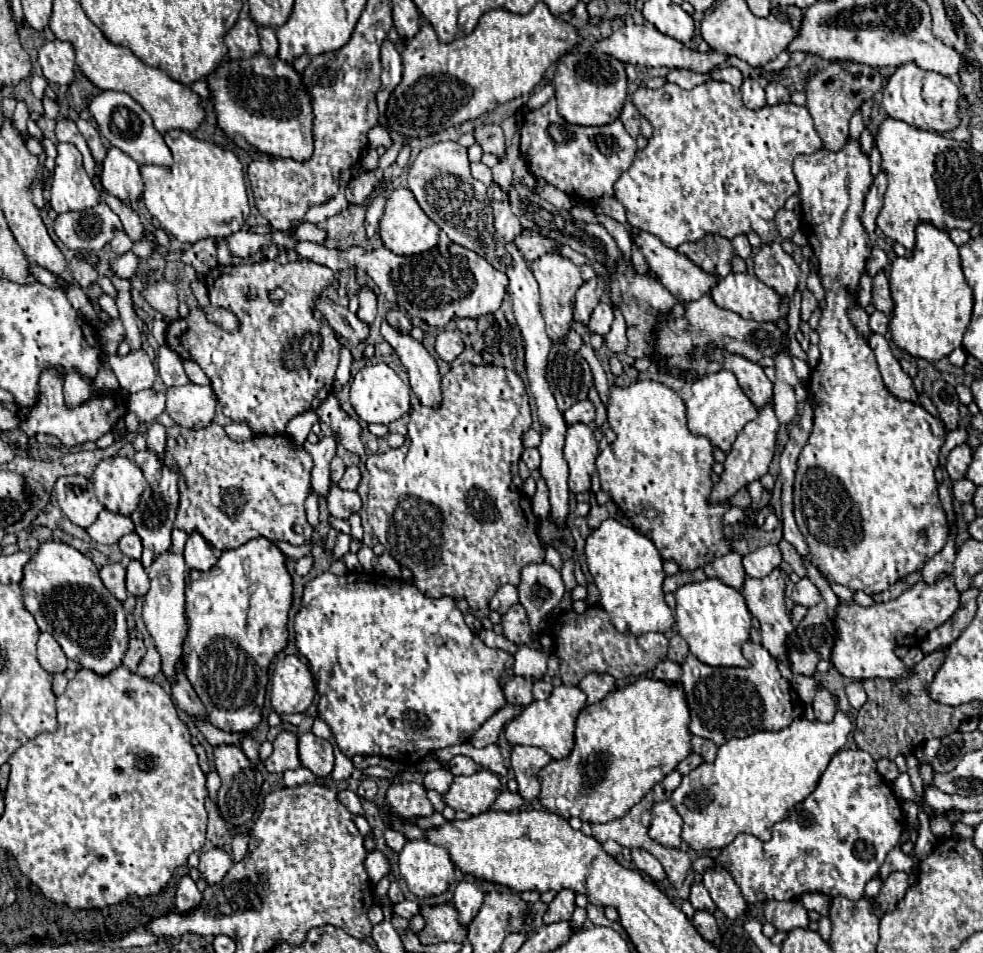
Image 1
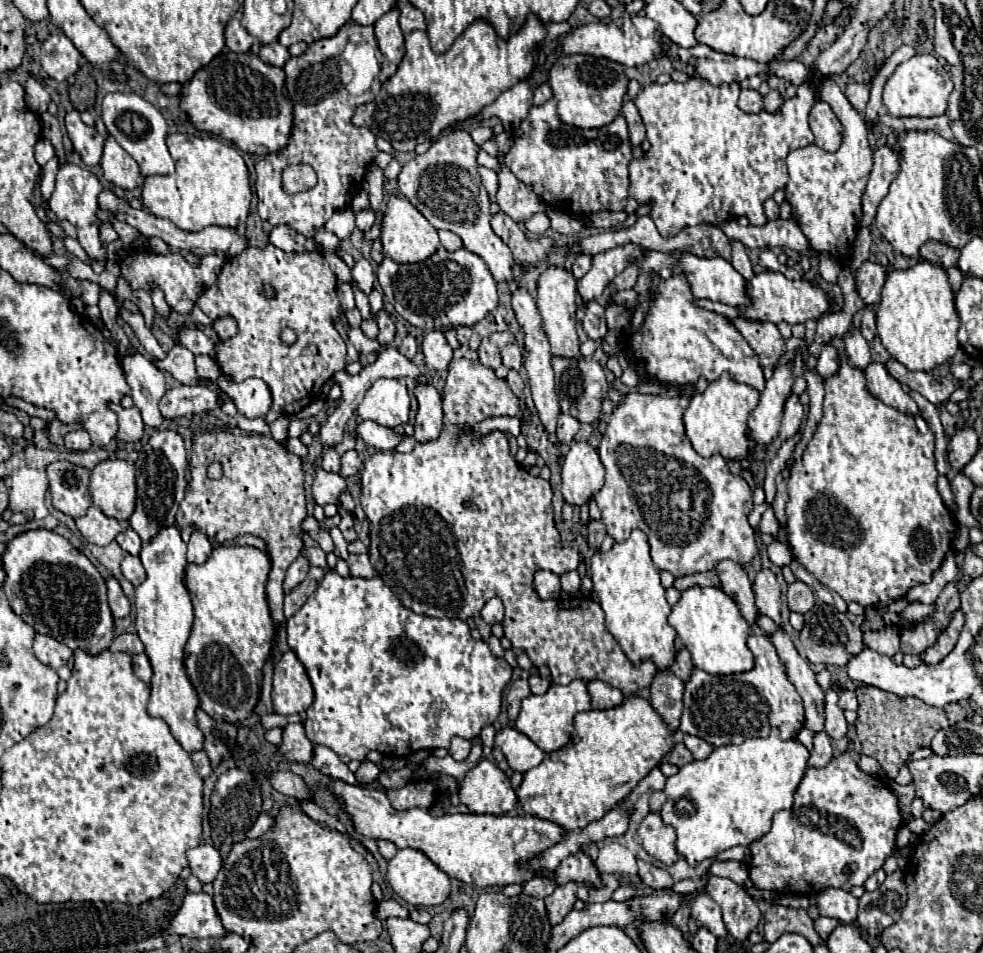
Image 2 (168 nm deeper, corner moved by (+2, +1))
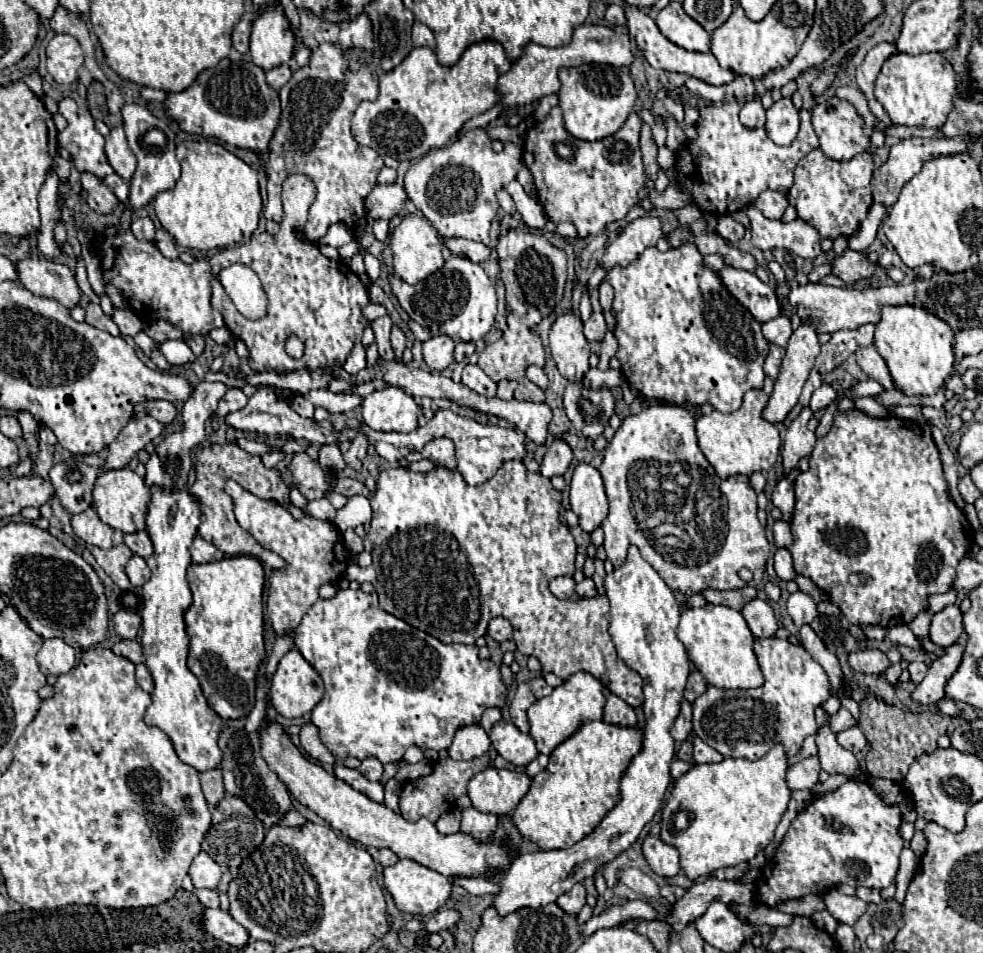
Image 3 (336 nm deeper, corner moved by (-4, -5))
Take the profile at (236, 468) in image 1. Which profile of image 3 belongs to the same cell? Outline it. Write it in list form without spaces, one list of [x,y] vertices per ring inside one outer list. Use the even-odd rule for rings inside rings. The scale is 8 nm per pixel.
[[[231,442],[231,444],[213,444],[203,448],[203,452],[199,454],[197,462],[195,462],[195,470],[197,470],[197,482],[189,488],[191,496],[195,496],[195,500],[199,502],[199,510],[201,510],[201,524],[199,524],[199,536],[205,538],[207,542],[215,544],[223,554],[227,556],[239,556],[239,554],[253,554],[257,556],[265,568],[271,570],[283,570],[287,566],[287,562],[275,554],[273,550],[261,546],[249,532],[245,532],[239,522],[235,520],[233,514],[233,498],[223,490],[223,484],[227,478],[233,478],[237,484],[241,484],[247,492],[255,494],[261,500],[275,500],[283,506],[289,506],[289,486],[283,482],[281,472],[275,468],[265,468],[261,462],[261,456],[253,456],[249,452],[245,452],[239,444]]]

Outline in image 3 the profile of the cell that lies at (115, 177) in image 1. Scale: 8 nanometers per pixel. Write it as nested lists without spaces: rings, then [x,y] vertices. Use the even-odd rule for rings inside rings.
[[[121,126],[113,128],[111,134],[105,138],[107,144],[105,144],[105,154],[107,154],[107,160],[111,164],[111,168],[125,180],[125,182],[131,182],[135,170],[137,170],[137,158],[133,156],[131,148],[127,146],[127,140],[125,140],[125,132]]]

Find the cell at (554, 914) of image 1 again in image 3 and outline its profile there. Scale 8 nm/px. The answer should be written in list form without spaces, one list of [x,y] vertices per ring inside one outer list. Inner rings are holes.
[[[575,884],[569,892],[565,892],[563,896],[557,898],[557,906],[561,910],[565,910],[569,916],[577,916],[579,910],[585,904],[585,888],[583,884]]]

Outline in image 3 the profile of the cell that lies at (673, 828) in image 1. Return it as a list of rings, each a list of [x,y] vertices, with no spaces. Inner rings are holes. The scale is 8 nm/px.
[[[647,836],[643,840],[643,856],[659,876],[677,876],[679,866],[679,850],[671,844],[665,844],[661,836]]]

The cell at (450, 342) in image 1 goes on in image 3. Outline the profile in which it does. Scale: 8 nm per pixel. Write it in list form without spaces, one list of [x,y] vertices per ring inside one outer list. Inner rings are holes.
[[[435,336],[423,342],[423,358],[431,370],[445,370],[453,364],[453,340],[449,336]]]

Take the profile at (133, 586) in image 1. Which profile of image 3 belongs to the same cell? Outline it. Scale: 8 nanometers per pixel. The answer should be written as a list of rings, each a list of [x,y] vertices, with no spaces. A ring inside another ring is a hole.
[[[131,556],[131,560],[125,566],[125,572],[127,572],[133,586],[143,586],[151,576],[151,570],[147,568],[147,564],[141,556]]]

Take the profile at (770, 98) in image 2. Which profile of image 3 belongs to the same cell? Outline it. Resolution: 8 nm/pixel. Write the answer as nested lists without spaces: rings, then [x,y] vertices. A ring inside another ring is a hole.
[[[781,98],[767,110],[765,128],[775,144],[787,146],[795,140],[799,132],[799,112],[791,104],[791,98]]]

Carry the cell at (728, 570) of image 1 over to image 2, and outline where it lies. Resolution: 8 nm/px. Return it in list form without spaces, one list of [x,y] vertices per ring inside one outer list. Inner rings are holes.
[[[723,560],[721,564],[717,564],[715,572],[721,578],[721,586],[723,586],[721,590],[735,600],[735,604],[741,610],[747,624],[755,624],[759,610],[755,606],[755,594],[753,594],[751,582],[749,582],[743,566],[739,566],[737,562],[731,562],[731,560]]]

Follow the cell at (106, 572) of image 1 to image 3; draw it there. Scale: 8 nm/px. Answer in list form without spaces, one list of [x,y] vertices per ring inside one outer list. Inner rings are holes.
[[[121,606],[121,610],[113,616],[113,624],[115,624],[115,632],[117,632],[121,638],[133,640],[133,638],[137,636],[137,632],[139,632],[141,616],[139,616],[139,612]]]

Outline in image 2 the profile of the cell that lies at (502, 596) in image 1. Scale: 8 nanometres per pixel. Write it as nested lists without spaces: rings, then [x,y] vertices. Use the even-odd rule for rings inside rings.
[[[491,598],[491,600],[483,606],[483,610],[481,610],[481,618],[483,618],[489,626],[501,624],[501,620],[503,620],[503,602],[501,602],[499,598]]]

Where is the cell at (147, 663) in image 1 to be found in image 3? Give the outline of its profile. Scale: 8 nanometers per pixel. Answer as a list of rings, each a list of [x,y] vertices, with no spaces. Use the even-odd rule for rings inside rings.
[[[137,664],[137,684],[145,690],[145,692],[153,692],[153,676],[147,670],[145,664]]]

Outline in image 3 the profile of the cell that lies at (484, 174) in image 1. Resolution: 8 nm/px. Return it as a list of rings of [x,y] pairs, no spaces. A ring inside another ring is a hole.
[[[499,188],[497,190],[497,200],[499,200],[499,206],[501,206],[503,212],[507,212],[507,214],[513,214],[515,212],[515,204],[513,204],[513,198],[507,192],[507,188]]]

